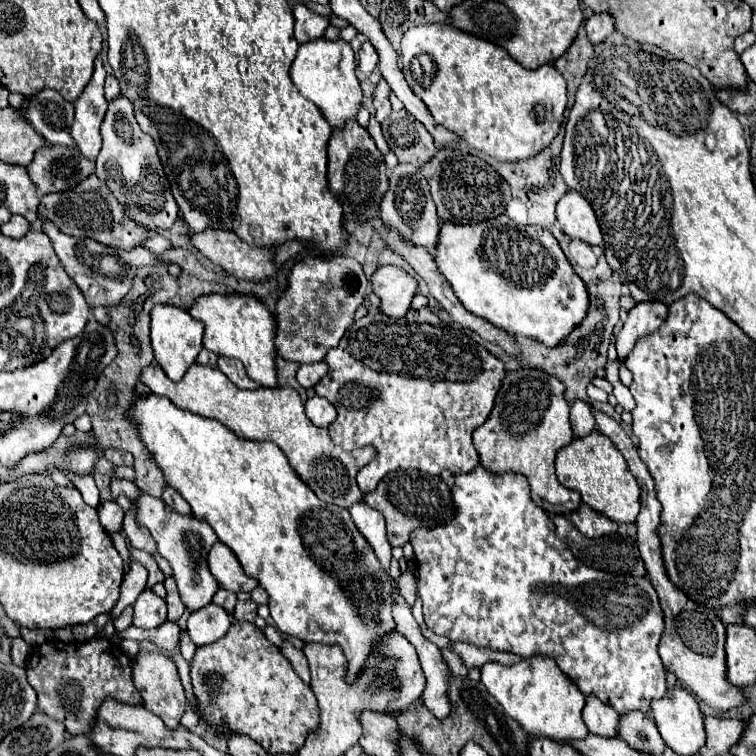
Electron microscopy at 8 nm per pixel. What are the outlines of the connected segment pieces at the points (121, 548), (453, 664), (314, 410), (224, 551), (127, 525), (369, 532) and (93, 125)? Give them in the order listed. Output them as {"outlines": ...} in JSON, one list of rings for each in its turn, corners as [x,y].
{"outlines":[[[[108,533],[113,541],[115,548],[118,553],[121,555],[123,561],[127,564],[131,563],[131,559],[129,557],[128,546],[125,542],[125,538],[120,534]]],[[[445,647],[441,649],[449,668],[452,670],[451,673],[458,677],[466,677],[468,670],[463,665],[461,658],[458,655],[455,655],[449,648]]],[[[311,397],[305,401],[305,415],[309,417],[309,421],[317,427],[329,427],[335,417],[337,417],[337,411],[333,409],[333,405],[323,399],[323,397]]],[[[217,541],[209,555],[207,555],[207,563],[209,563],[209,569],[213,573],[213,577],[217,579],[217,583],[223,587],[223,589],[229,589],[229,591],[253,591],[259,583],[245,575],[243,567],[237,563],[237,557],[233,555],[233,551],[223,545],[221,541]]],[[[131,507],[127,513],[125,513],[125,519],[123,519],[123,531],[129,539],[129,543],[137,549],[143,549],[143,551],[149,551],[149,553],[155,553],[157,547],[155,547],[155,541],[151,539],[147,527],[139,527],[137,519],[135,519],[135,507]]],[[[355,503],[349,507],[351,519],[355,523],[355,527],[361,531],[361,535],[369,541],[369,545],[373,547],[377,559],[381,561],[383,569],[389,571],[389,561],[391,561],[391,545],[387,541],[387,531],[385,531],[385,519],[379,511],[363,505],[363,503]]],[[[101,57],[95,59],[95,71],[79,99],[75,101],[75,121],[71,125],[71,137],[75,139],[79,151],[87,159],[95,159],[101,149],[101,135],[99,127],[107,111],[107,101],[103,97],[103,83],[105,83],[105,69]]]]}

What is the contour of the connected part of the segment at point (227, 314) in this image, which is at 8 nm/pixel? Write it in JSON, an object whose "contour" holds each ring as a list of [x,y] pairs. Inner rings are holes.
{"contour":[[[233,293],[233,295],[201,295],[189,309],[195,319],[205,323],[203,347],[209,351],[239,359],[253,381],[263,387],[277,387],[275,373],[275,319],[255,295],[249,293]]]}

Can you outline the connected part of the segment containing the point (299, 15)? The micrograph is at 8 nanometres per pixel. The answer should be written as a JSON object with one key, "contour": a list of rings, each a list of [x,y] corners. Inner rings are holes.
{"contour":[[[297,3],[293,5],[293,17],[295,17],[295,39],[299,43],[307,43],[311,39],[317,39],[323,35],[329,21],[313,11],[309,11],[305,5]]]}

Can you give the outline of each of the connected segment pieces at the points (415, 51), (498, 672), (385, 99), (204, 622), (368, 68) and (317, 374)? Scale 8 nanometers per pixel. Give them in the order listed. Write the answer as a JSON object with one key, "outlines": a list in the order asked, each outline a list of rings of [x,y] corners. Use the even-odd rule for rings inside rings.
{"outlines":[[[[447,23],[411,27],[411,31],[403,35],[399,63],[409,87],[425,101],[435,121],[459,135],[473,149],[479,149],[497,161],[529,159],[547,149],[559,133],[567,105],[567,83],[553,65],[525,69],[503,47],[457,31]]],[[[537,653],[515,665],[489,661],[481,667],[481,681],[497,703],[501,703],[505,713],[533,737],[549,737],[569,743],[571,739],[583,739],[589,733],[581,717],[585,695],[567,679],[567,675],[557,667],[555,659],[549,659],[549,655]]],[[[381,79],[373,91],[373,105],[375,105],[375,117],[379,123],[383,123],[383,119],[387,115],[391,115],[391,101],[389,101],[389,85],[385,79]]],[[[209,603],[207,607],[191,613],[187,619],[187,631],[195,645],[207,645],[221,639],[229,627],[231,619],[217,603]]],[[[365,41],[363,45],[361,45],[361,49],[359,49],[359,69],[361,69],[361,73],[365,73],[365,75],[369,75],[375,67],[377,67],[377,61],[379,61],[379,57],[377,57],[377,51],[373,49],[373,45],[369,43],[369,41]]],[[[319,361],[319,363],[309,363],[309,365],[301,365],[297,371],[297,381],[301,387],[309,389],[313,387],[319,379],[323,379],[323,375],[327,375],[327,363]]]]}

